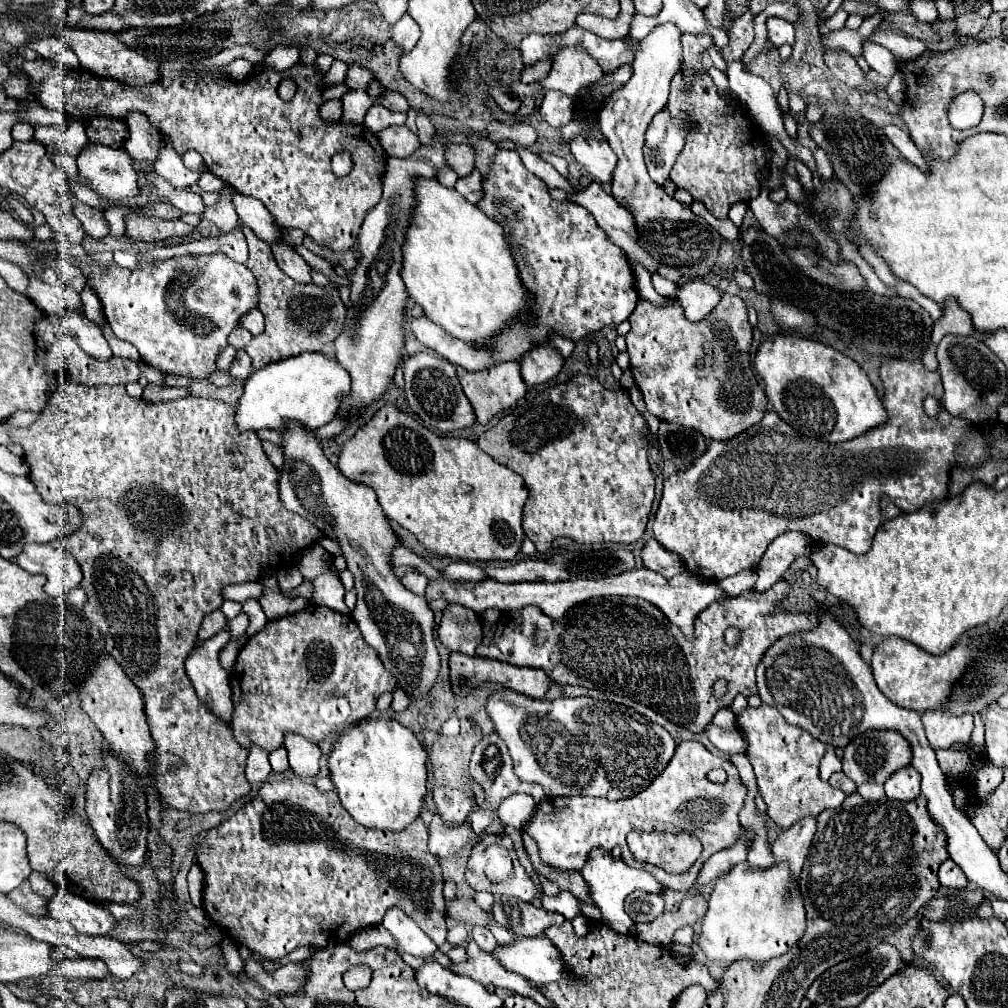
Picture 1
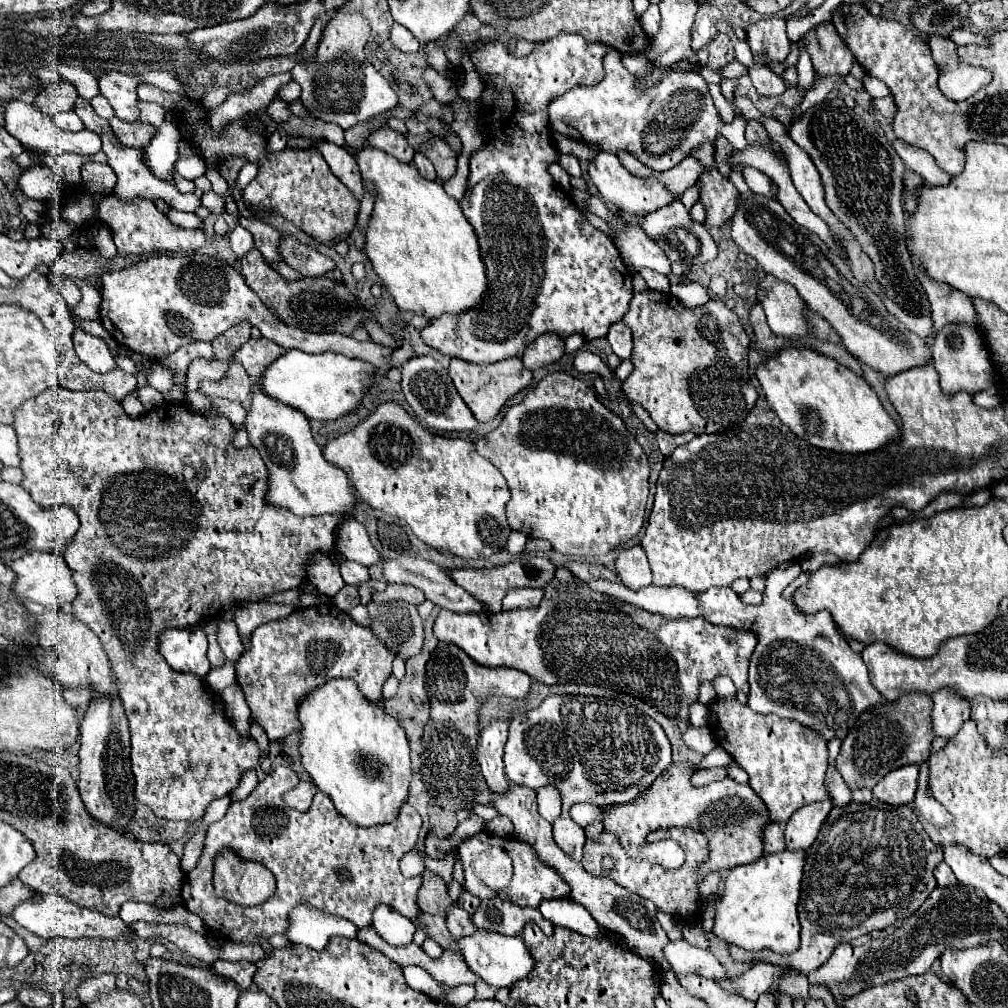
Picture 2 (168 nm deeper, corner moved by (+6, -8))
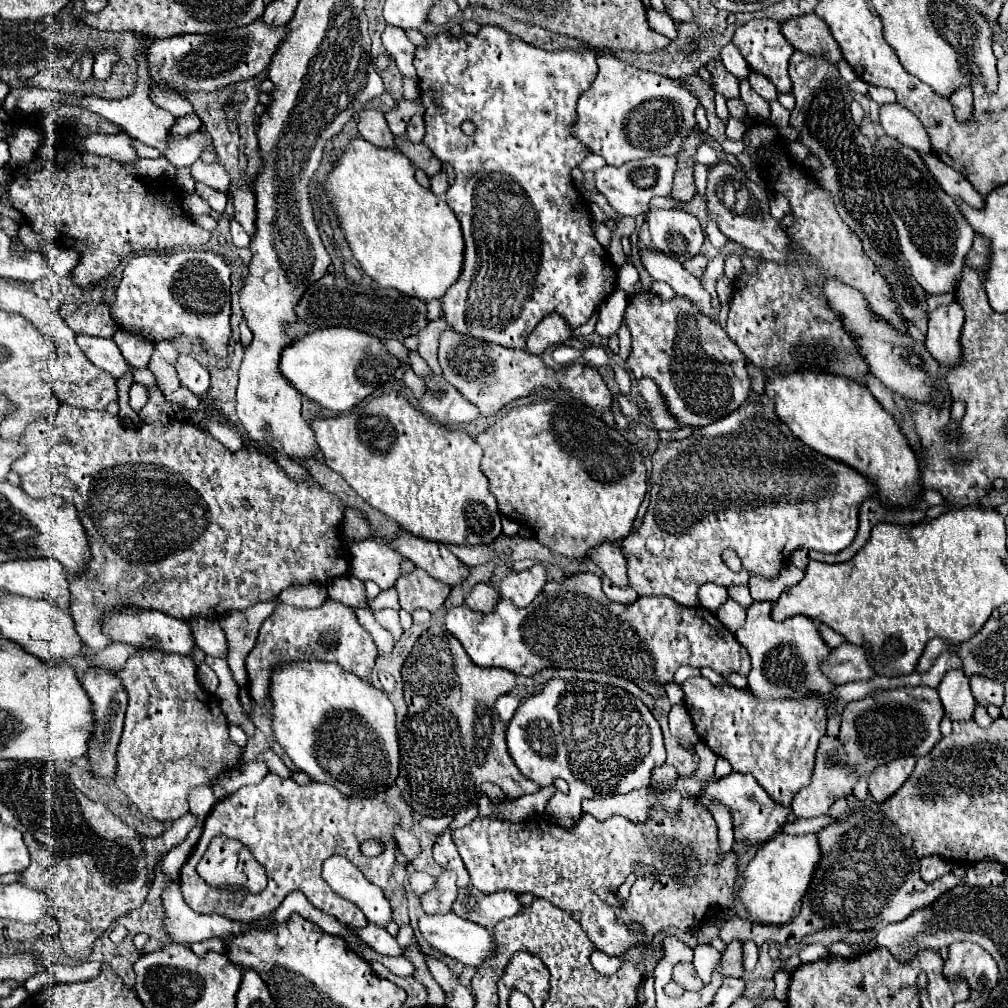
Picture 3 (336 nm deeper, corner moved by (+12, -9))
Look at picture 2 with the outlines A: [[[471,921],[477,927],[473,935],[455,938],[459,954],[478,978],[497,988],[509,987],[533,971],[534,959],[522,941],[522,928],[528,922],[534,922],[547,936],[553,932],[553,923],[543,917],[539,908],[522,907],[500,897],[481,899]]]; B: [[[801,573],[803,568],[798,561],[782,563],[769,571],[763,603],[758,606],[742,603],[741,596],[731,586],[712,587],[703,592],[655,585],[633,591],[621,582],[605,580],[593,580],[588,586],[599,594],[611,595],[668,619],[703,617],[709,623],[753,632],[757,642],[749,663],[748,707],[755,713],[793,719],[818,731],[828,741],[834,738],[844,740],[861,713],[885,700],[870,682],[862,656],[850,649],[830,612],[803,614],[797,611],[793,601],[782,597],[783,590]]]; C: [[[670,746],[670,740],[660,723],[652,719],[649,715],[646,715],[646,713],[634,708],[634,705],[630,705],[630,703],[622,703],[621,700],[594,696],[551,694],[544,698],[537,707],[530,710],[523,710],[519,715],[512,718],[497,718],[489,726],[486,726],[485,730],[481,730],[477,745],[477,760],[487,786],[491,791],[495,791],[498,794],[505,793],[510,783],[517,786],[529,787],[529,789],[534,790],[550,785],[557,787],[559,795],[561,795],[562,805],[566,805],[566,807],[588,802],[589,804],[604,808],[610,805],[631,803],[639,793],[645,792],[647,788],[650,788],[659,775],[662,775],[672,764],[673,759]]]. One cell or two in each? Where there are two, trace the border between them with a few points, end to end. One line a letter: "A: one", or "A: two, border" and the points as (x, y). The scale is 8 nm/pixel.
A: two, border (477, 928), (492, 930), (501, 934), (520, 935)
B: one
C: two, border (511, 718), (502, 758), (505, 777), (510, 782)

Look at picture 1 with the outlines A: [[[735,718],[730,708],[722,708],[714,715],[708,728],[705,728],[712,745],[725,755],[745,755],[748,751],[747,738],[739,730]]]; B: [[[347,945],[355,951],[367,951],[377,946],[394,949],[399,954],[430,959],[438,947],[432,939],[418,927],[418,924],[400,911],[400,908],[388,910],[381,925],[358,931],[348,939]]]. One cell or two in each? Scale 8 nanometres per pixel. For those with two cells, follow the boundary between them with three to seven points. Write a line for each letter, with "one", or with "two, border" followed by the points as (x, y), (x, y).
A: two, border (711, 723), (725, 730), (739, 730)
B: two, border (381, 923), (395, 941), (397, 949)

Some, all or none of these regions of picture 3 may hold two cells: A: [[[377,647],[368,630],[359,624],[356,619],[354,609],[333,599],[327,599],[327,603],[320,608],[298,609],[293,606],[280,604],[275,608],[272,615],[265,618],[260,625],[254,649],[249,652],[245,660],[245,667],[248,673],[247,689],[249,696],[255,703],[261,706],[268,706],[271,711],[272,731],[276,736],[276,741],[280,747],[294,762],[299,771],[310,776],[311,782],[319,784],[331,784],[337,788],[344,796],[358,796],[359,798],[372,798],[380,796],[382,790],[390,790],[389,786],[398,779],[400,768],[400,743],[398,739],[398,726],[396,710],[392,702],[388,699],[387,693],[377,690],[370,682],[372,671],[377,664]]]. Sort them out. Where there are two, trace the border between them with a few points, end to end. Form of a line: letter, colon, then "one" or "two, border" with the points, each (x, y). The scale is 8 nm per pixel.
A: two, border (369, 681), (344, 670), (335, 662), (305, 660), (284, 663), (271, 675), (269, 704)

